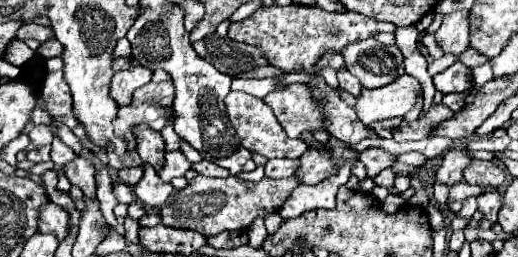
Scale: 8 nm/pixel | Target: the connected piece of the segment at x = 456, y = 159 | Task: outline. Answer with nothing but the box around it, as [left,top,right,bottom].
[436,145,472,187]

